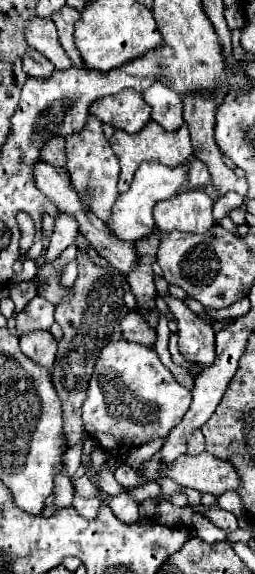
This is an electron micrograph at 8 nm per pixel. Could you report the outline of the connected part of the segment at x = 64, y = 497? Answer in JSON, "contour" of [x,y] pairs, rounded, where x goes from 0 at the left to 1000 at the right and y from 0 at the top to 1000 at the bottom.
{"contour":[[[235,822],[220,826],[220,836],[212,836],[212,878],[220,878],[220,889],[243,889],[243,885],[267,885],[282,878],[282,864],[290,864],[290,850],[282,850],[282,840],[267,833],[259,822]]]}

